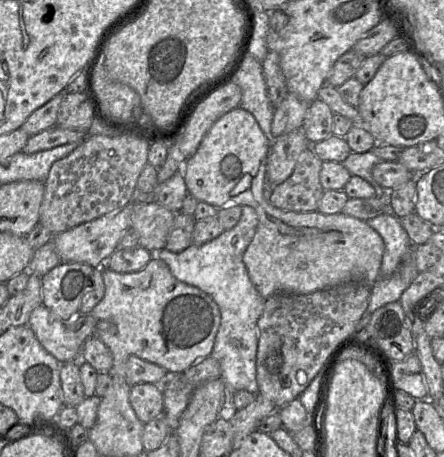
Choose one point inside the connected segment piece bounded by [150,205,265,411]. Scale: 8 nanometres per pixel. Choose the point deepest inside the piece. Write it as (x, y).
(217, 268)

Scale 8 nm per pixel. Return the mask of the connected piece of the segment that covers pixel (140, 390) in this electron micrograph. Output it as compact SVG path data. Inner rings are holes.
M139 383L131 386L129 401L136 416L143 424L163 414L163 392L160 385Z

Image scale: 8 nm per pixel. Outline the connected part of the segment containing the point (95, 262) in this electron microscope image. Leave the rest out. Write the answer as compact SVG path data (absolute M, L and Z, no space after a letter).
M134 202L125 207L107 213L92 221L82 223L64 232L55 234L52 240L61 263L77 262L93 268L103 267L108 258L118 248L123 233L131 227L131 213Z

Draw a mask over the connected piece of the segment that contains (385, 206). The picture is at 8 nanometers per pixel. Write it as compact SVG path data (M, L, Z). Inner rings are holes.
M384 187L384 193L371 198L349 198L341 213L367 221L381 214L393 214L391 206L391 188Z

